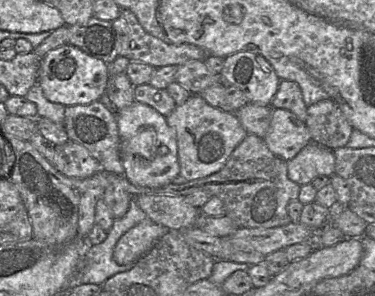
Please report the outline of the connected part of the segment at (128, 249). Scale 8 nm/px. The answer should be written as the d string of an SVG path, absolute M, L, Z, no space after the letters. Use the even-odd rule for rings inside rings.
M147 218L119 238L113 251L114 260L120 265L136 263L154 247L165 231Z

